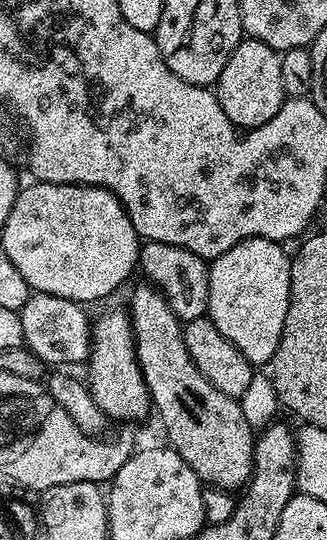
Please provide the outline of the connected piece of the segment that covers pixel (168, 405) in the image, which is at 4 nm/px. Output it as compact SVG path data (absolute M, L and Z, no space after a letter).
M152 286L137 288L129 300L127 311L133 321L133 341L137 347L137 364L149 388L149 398L155 412L160 415L161 424L168 438L168 445L176 451L182 460L189 464L199 480L207 486L235 492L248 483L253 473L255 430L243 415L240 403L234 397L215 390L203 374L191 362L191 354L183 342L183 324L177 319L163 294Z

